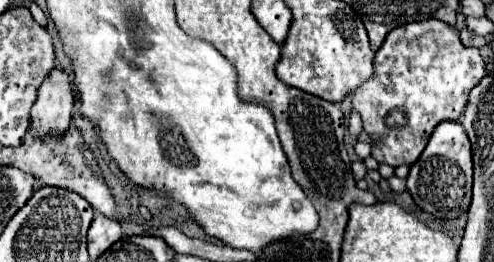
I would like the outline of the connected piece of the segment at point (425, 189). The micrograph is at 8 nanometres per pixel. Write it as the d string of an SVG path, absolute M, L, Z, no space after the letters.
M443 121L435 127L423 157L419 157L407 175L407 191L413 201L437 219L457 219L471 205L471 183L473 183L473 161L471 145L459 121Z

